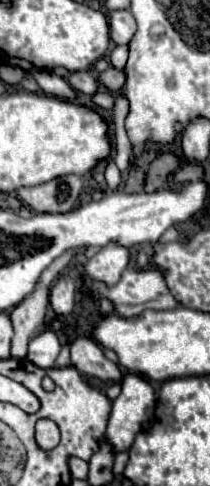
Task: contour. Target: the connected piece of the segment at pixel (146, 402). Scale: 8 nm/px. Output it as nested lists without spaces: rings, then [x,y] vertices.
[[[125,375],[121,387],[123,391],[113,401],[105,431],[105,441],[115,449],[115,453],[131,449],[135,435],[149,417],[147,413],[155,411],[155,391],[147,379],[139,375]]]

